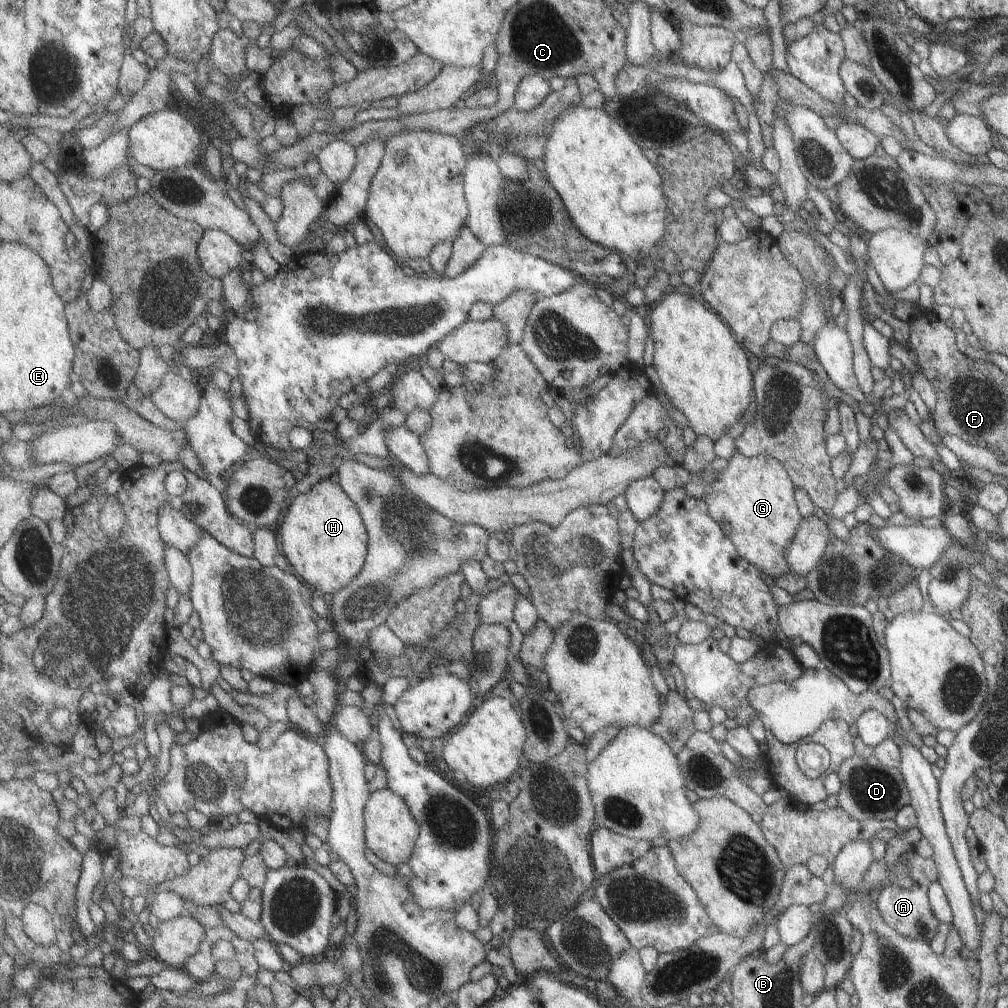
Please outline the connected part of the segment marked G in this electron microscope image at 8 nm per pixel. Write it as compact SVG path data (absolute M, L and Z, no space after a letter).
M736 452L727 459L727 466L718 472L717 478L705 484L702 498L707 502L709 514L721 524L741 558L757 566L757 570L770 579L788 573L783 560L785 546L793 540L801 522L792 480L777 460L765 456L747 457Z

